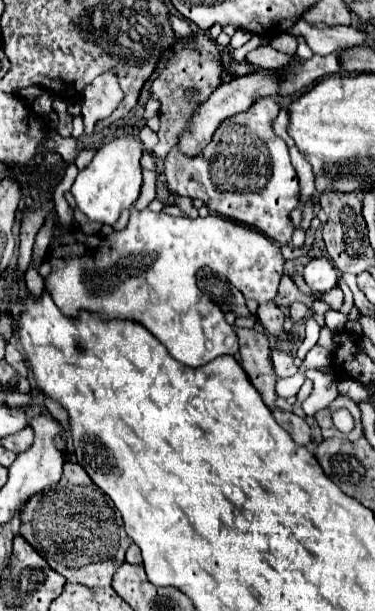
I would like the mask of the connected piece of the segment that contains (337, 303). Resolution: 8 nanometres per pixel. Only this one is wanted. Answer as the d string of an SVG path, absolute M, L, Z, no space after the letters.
M335 287L329 293L323 293L323 301L327 301L333 309L339 309L343 305L343 291L339 287Z

